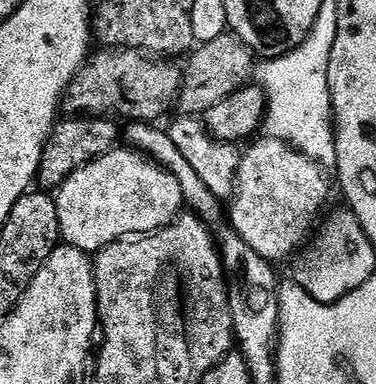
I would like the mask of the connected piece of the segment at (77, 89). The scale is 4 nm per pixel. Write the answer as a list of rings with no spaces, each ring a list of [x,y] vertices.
[[[102,48],[89,59],[87,65],[83,66],[81,70],[79,70],[78,75],[72,80],[72,84],[66,89],[66,97],[62,100],[61,109],[65,111],[67,115],[70,116],[114,116],[110,114],[119,114],[120,117],[126,118],[125,120],[129,120],[130,122],[153,122],[157,123],[158,118],[162,118],[166,113],[171,109],[172,111],[175,109],[177,100],[178,100],[178,89],[182,87],[182,72],[183,67],[181,65],[177,66],[177,61],[167,60],[165,57],[151,56],[140,50],[127,50],[125,48]]]

